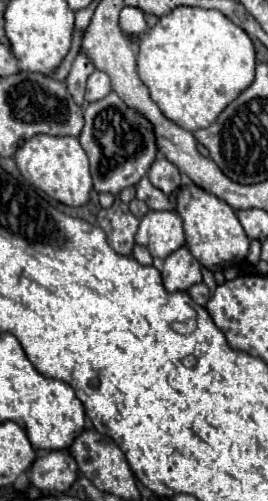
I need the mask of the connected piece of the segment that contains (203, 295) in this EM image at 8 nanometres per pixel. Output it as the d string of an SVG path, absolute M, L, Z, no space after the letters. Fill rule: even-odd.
M204 282L194 284L194 286L188 290L188 294L190 294L190 298L192 298L196 304L200 304L200 306L206 306L206 302L210 300L210 292L208 292L208 286L206 286Z

